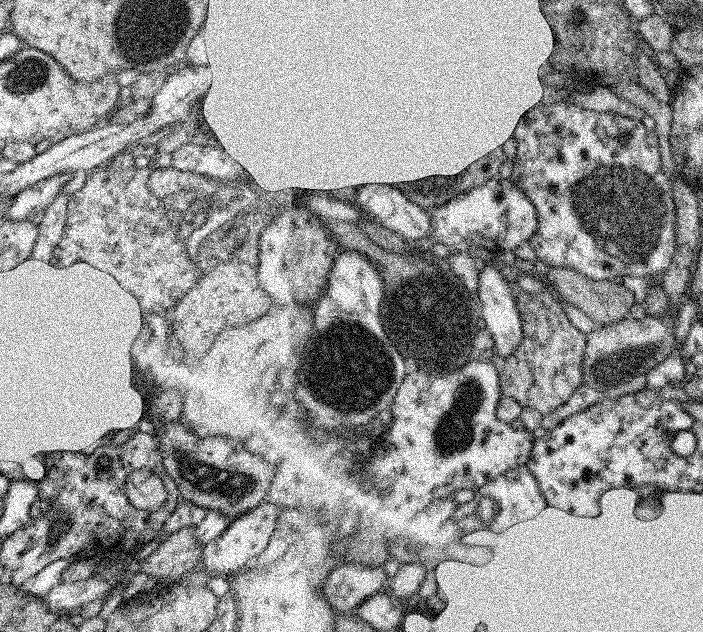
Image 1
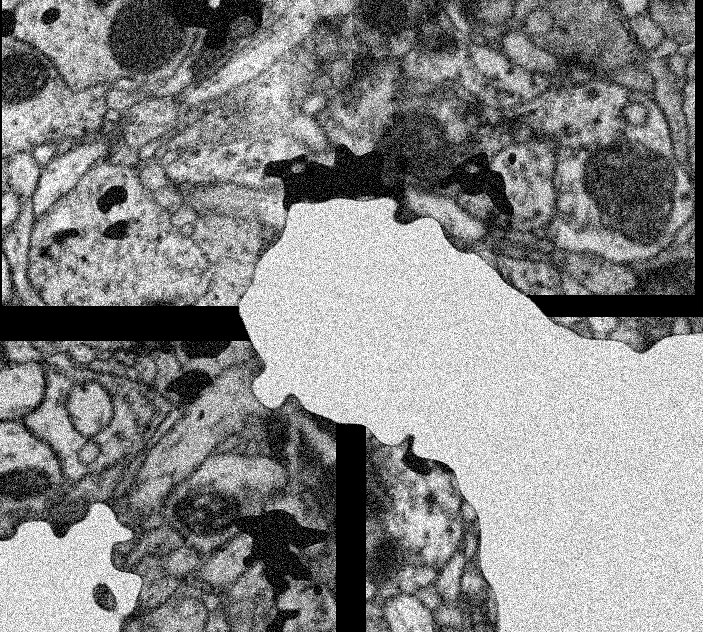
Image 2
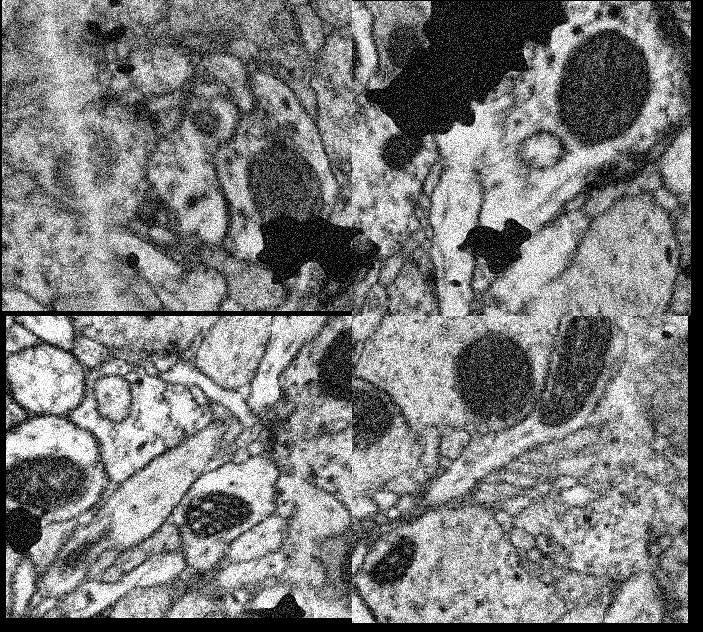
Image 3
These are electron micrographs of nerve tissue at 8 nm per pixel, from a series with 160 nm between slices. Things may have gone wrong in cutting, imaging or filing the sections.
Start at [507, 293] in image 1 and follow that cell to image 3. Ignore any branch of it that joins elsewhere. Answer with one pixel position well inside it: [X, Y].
[456, 206]

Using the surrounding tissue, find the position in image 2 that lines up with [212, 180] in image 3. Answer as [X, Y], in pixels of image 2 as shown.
[554, 178]

